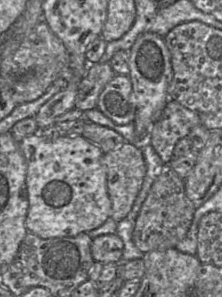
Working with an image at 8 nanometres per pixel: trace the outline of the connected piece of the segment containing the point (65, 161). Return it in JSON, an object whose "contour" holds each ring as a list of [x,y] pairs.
{"contour":[[[39,133],[25,136],[19,143],[21,152],[27,163],[26,188],[28,193],[29,208],[26,218],[26,228],[29,233],[33,233],[43,239],[58,237],[75,237],[80,233],[89,232],[100,227],[111,217],[111,200],[107,189],[107,174],[103,164],[103,151],[99,146],[87,140],[82,135],[65,135],[61,134],[58,138],[49,139]]]}

